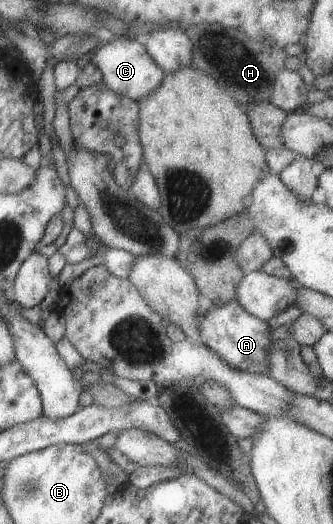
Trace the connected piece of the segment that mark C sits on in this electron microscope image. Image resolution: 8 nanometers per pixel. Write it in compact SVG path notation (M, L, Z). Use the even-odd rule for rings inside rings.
M115 36L113 40L110 40L103 44L93 57L91 63L93 63L103 78L107 88L113 90L121 96L126 96L134 101L139 101L145 98L149 92L153 92L163 76L164 71L155 64L155 61L147 54L145 47L138 38L130 38L127 40L125 36Z

